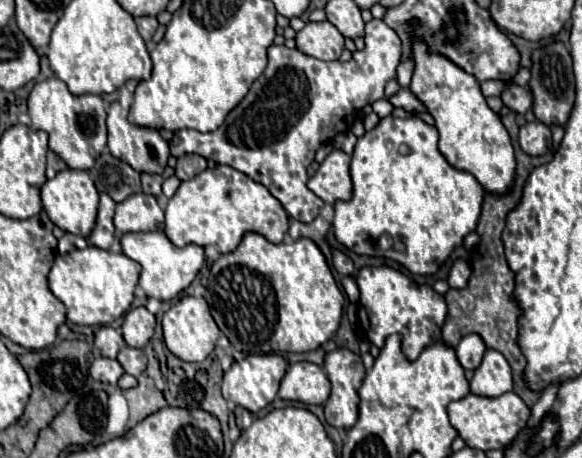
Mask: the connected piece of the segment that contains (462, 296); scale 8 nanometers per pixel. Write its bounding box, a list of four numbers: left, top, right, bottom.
[443,112,553,372]

